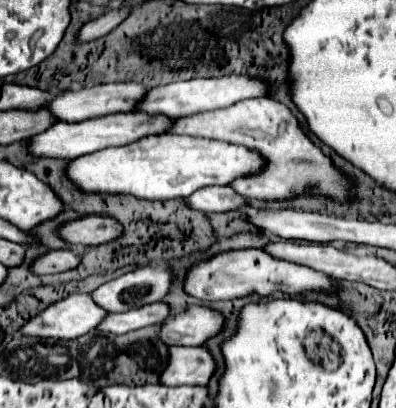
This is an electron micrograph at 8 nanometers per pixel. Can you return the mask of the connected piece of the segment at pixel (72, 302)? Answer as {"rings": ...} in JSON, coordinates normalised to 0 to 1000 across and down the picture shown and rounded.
{"rings":[[[182,721],[81,779],[56,814],[101,828],[182,833],[237,809],[268,775],[273,765],[242,750],[227,721]]]}

